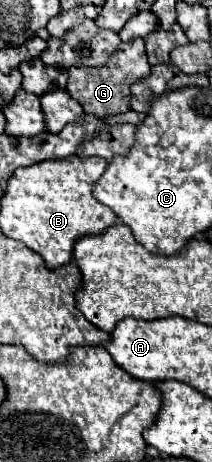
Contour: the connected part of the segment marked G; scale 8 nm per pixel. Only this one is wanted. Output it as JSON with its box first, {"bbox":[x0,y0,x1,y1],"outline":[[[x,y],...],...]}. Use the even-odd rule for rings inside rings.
{"bbox":[66,39,150,119],"outline":[[[144,39],[122,43],[104,67],[98,67],[98,69],[96,67],[72,67],[68,69],[68,75],[70,77],[68,77],[66,91],[84,107],[86,113],[92,113],[100,119],[126,113],[130,109],[130,85],[150,75]]]}

